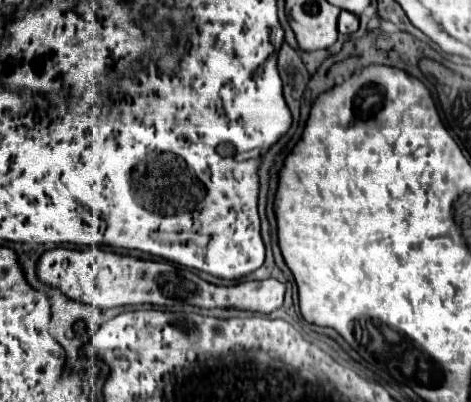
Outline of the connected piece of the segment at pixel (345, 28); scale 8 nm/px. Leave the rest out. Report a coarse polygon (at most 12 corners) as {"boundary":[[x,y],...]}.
{"boundary":[[350,11],[338,17],[338,31],[352,35],[358,31],[358,17]]}

